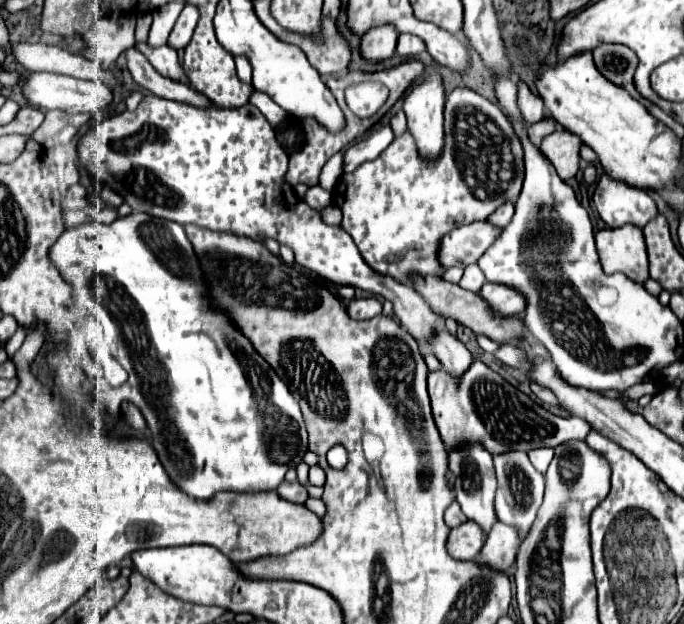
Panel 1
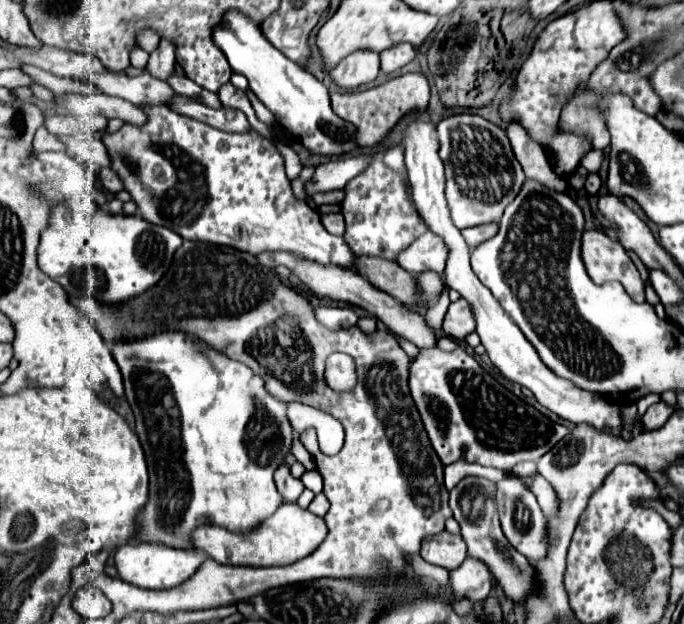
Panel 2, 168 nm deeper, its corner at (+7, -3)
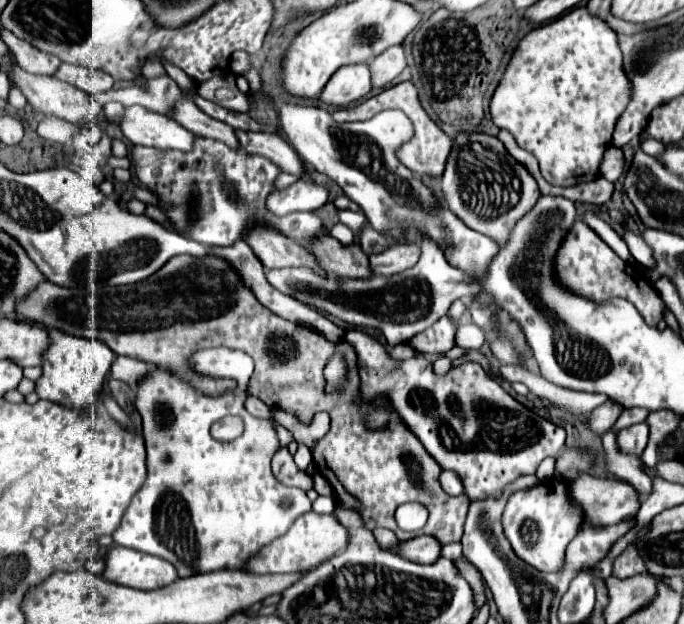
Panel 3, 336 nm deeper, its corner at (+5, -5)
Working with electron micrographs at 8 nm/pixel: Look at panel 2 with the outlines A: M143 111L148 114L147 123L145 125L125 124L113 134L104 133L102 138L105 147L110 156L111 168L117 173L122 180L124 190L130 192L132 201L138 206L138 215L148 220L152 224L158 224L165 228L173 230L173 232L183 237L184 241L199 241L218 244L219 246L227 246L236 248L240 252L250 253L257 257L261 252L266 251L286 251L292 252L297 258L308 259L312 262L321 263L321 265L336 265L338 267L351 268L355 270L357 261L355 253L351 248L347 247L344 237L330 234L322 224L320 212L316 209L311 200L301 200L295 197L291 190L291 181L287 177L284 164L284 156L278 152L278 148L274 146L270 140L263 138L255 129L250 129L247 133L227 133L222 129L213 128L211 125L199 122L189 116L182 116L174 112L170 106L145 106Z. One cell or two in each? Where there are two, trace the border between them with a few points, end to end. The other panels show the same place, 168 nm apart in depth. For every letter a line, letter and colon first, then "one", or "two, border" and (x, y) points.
A: one

